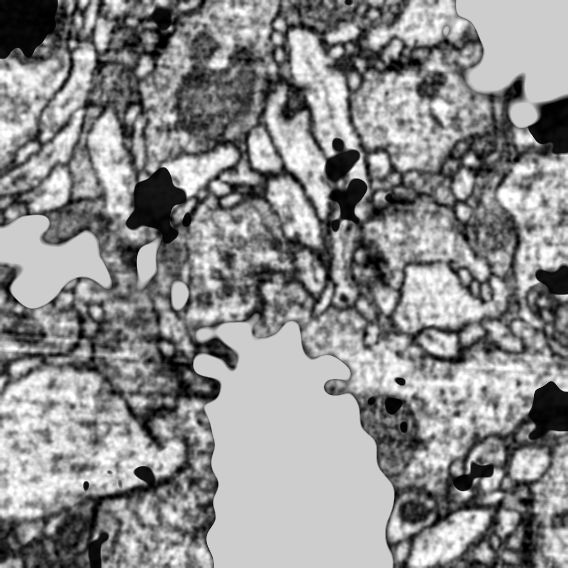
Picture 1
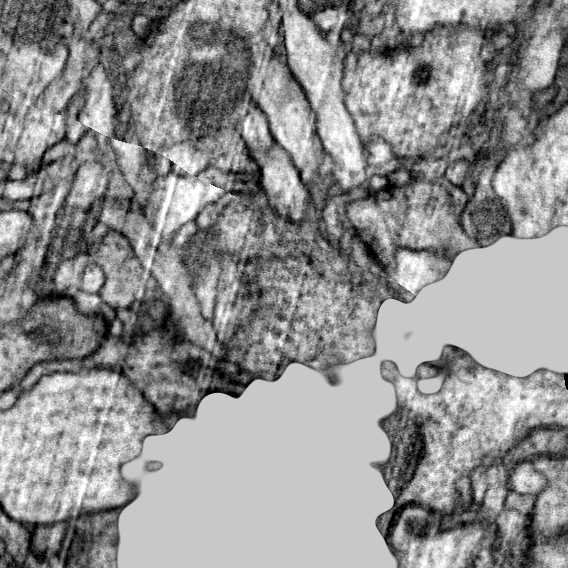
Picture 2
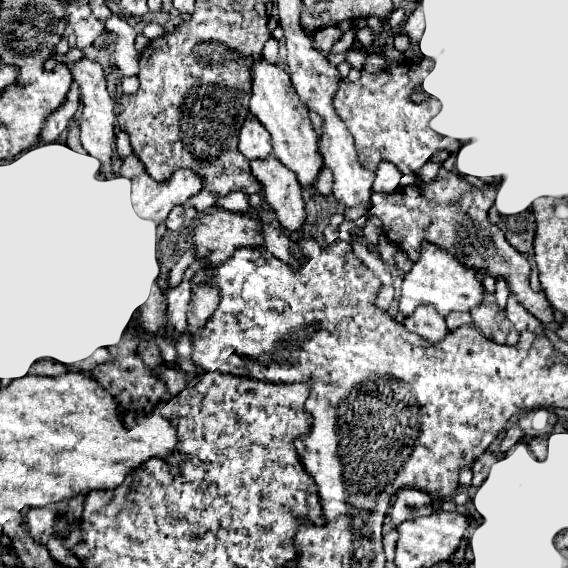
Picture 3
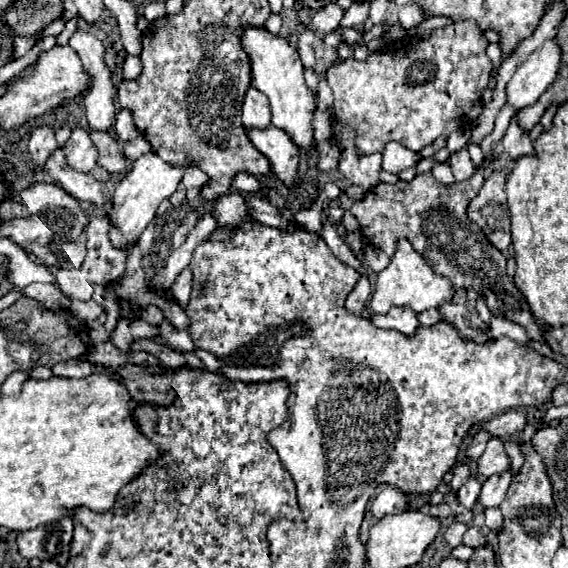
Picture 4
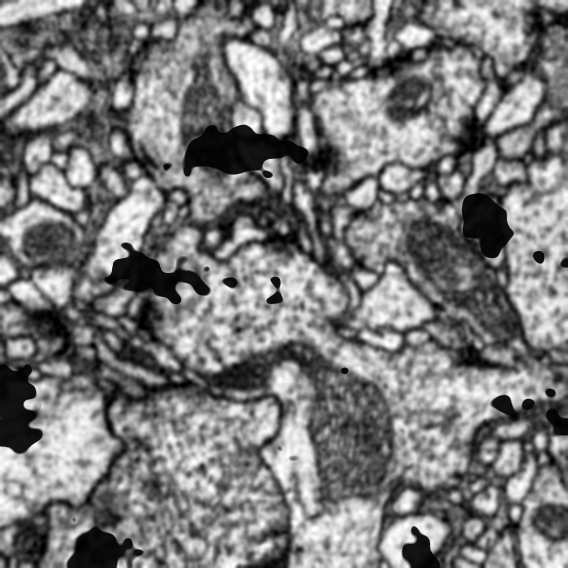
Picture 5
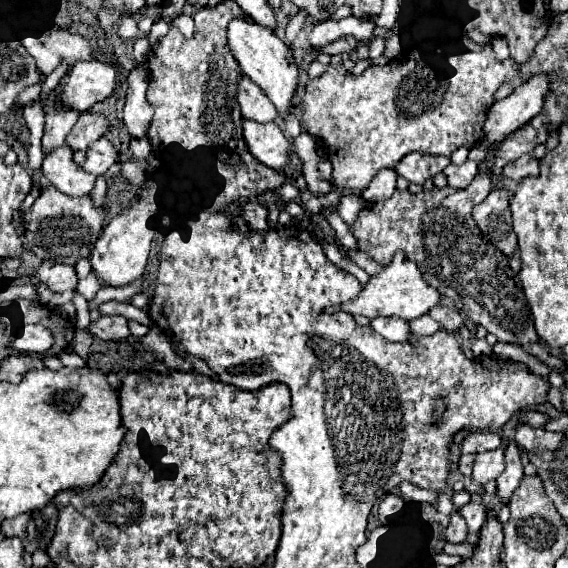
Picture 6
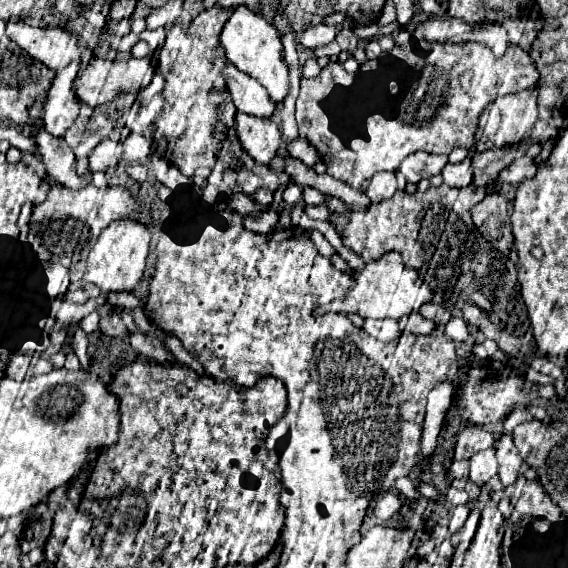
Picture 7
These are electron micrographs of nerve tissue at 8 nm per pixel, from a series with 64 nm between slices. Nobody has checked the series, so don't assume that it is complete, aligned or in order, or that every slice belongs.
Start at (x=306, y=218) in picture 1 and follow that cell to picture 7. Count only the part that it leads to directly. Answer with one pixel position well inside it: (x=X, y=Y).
(x=260, y=137)

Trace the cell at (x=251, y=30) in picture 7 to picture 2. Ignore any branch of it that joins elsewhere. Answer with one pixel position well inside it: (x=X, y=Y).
(x=293, y=122)

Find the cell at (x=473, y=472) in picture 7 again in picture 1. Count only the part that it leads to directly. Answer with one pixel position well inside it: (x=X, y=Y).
(x=530, y=463)

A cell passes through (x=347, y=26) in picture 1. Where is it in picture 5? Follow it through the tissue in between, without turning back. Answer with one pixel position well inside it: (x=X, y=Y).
(x=321, y=39)

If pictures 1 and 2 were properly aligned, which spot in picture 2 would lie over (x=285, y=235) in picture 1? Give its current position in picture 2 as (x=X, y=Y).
(x=281, y=221)

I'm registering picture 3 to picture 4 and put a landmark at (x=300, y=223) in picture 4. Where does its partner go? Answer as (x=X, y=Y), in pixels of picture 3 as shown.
(x=294, y=245)

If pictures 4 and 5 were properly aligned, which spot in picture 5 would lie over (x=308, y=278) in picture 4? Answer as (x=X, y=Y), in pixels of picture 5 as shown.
(x=301, y=299)

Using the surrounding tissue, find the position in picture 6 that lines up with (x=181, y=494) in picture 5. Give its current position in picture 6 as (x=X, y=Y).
(x=195, y=484)

